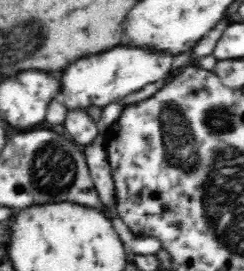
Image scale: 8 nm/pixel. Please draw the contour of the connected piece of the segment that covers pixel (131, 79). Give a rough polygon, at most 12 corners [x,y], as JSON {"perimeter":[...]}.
{"perimeter":[[122,50],[59,72],[67,114],[140,92],[173,70],[170,55]]}

